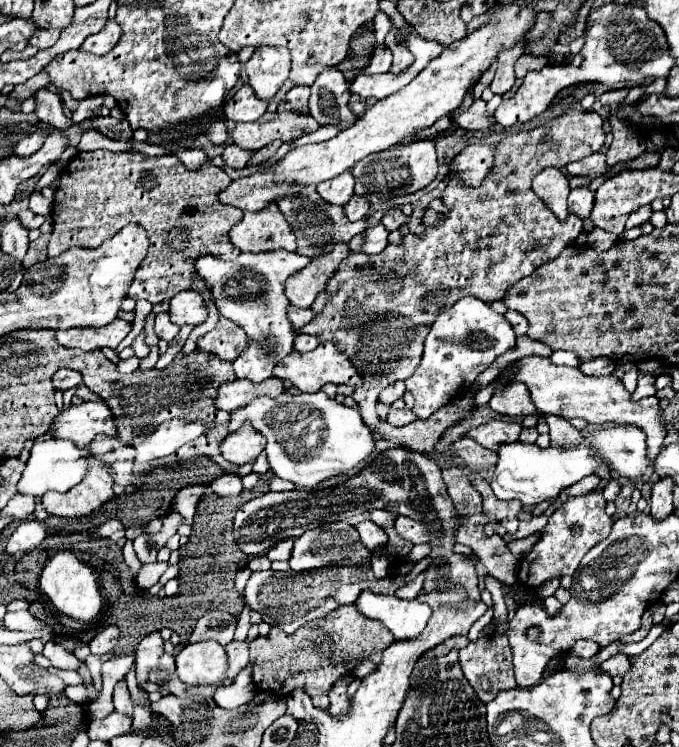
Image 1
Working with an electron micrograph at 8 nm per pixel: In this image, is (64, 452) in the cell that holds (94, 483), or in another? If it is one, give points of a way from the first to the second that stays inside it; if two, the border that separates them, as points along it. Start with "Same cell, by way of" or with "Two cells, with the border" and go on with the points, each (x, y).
Two cells, with the border (41, 499), (47, 492), (67, 493), (78, 483), (81, 483), (85, 479), (85, 472), (88, 470), (87, 459), (95, 457)

